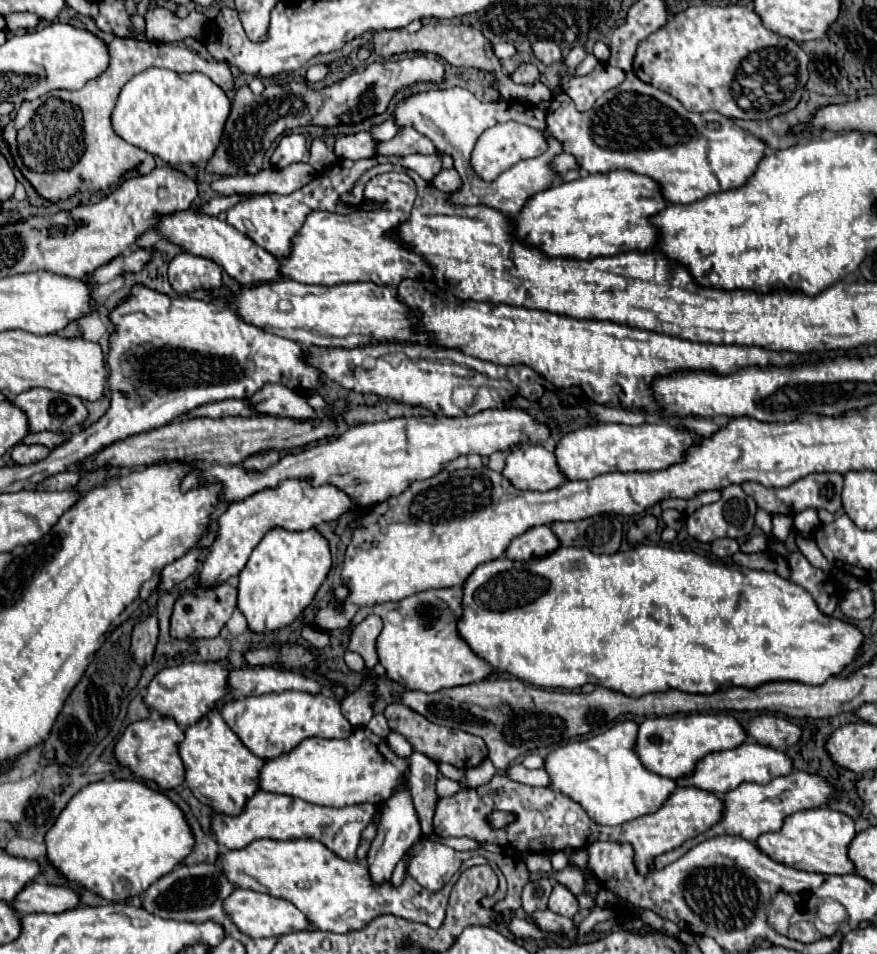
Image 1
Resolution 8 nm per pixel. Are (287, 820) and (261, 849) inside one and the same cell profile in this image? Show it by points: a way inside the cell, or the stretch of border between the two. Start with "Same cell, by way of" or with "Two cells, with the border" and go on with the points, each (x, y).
Two cells, with the border (222, 850), (239, 850), (251, 844), (254, 840), (262, 838), (279, 841), (311, 838), (312, 840), (320, 841), (326, 848), (331, 849), (332, 852)

